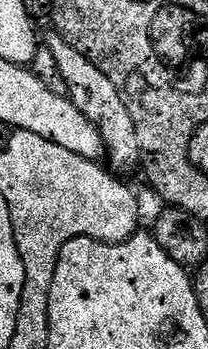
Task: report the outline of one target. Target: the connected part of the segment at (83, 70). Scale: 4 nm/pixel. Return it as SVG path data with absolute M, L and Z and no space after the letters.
M51 32L47 42L45 38L45 49L53 52L53 58L57 60L59 75L61 80L65 80L67 97L70 98L71 103L87 117L89 124L97 128L97 132L101 132L106 161L111 161L110 165L116 171L131 170L134 166L136 169L141 162L137 128L133 128L133 116L129 116L129 108L125 108L125 100L121 100L117 88L113 88L113 80L109 80L109 76L105 76L105 72L101 72L97 64L93 64L85 55L77 52L77 48L73 48L57 32Z

